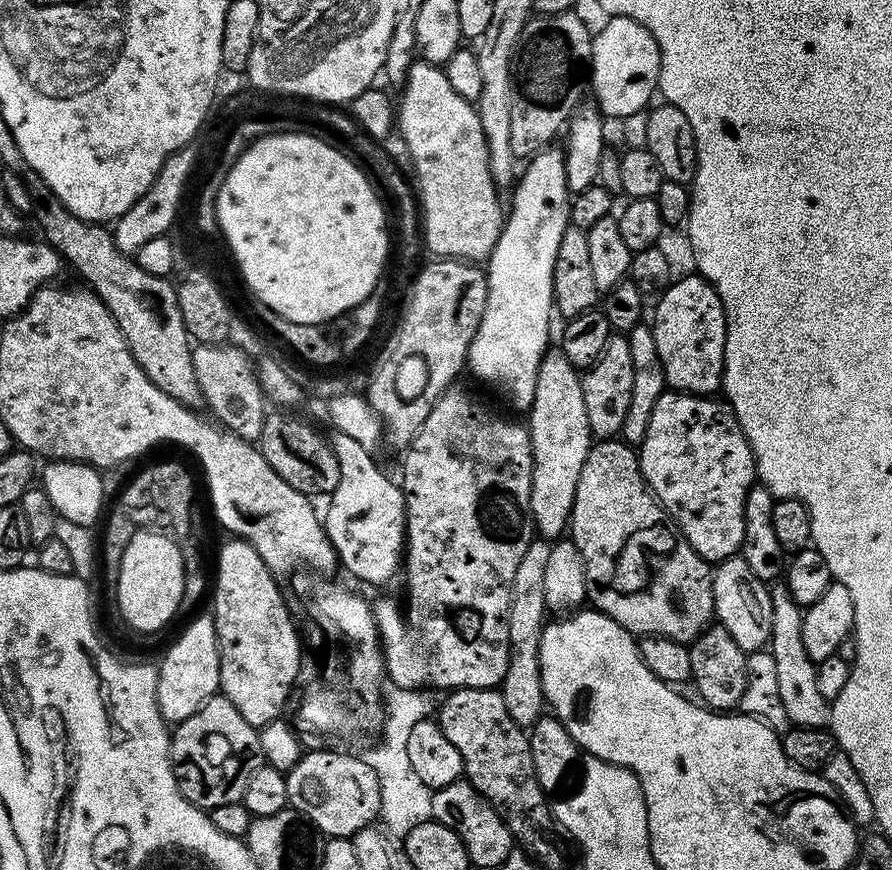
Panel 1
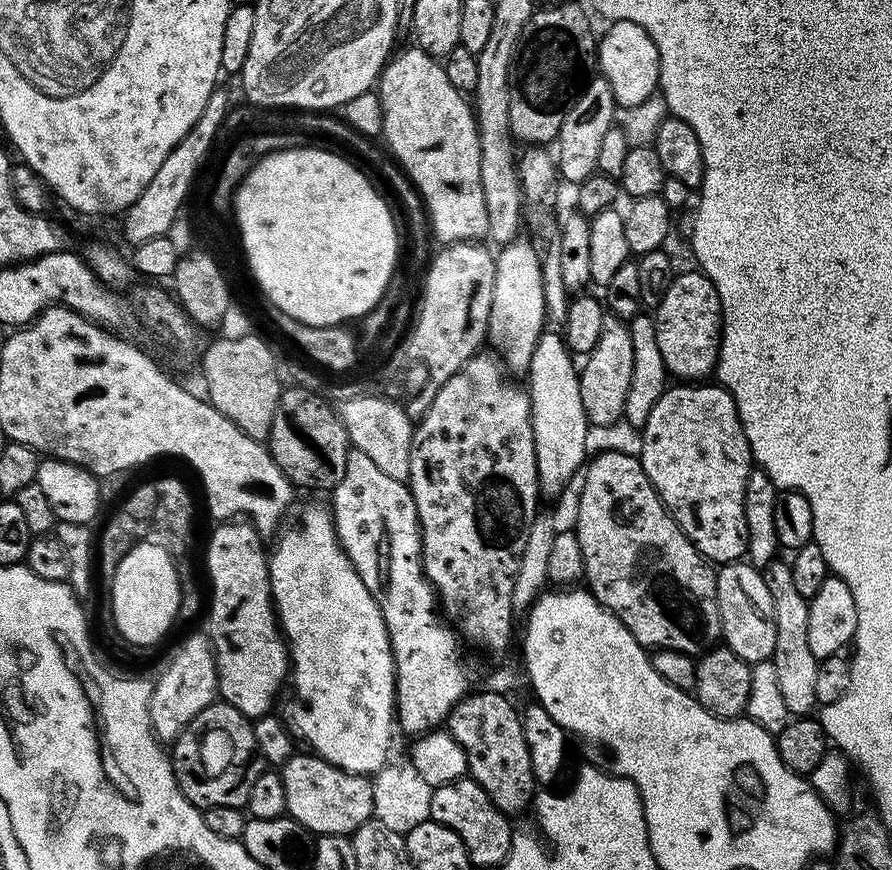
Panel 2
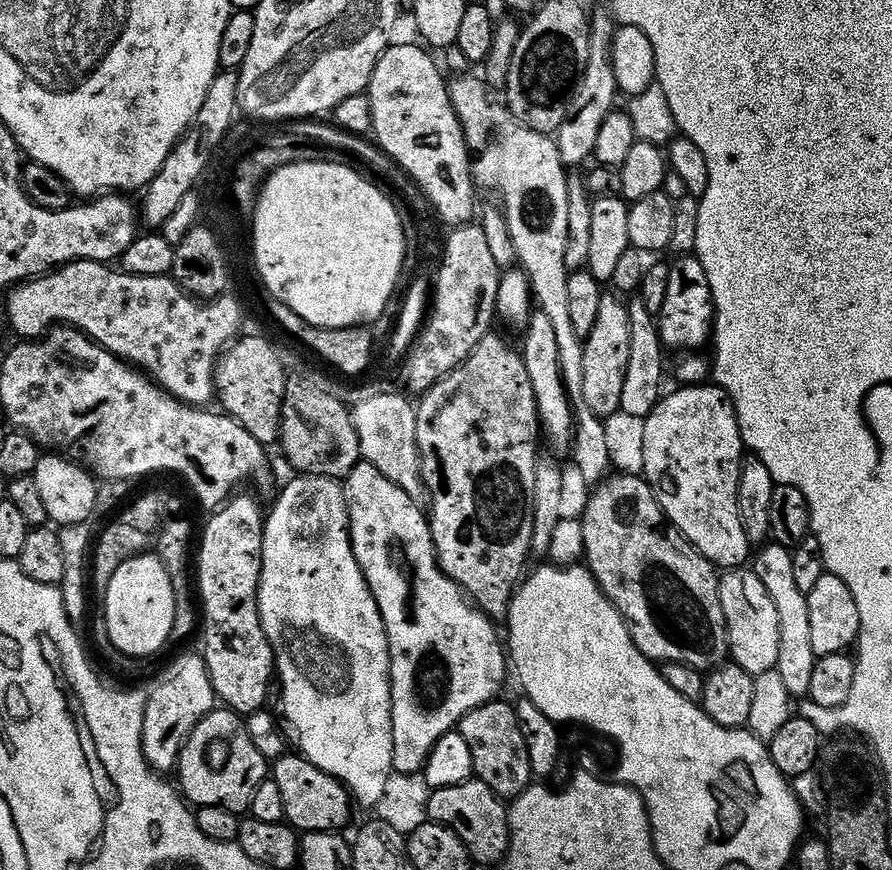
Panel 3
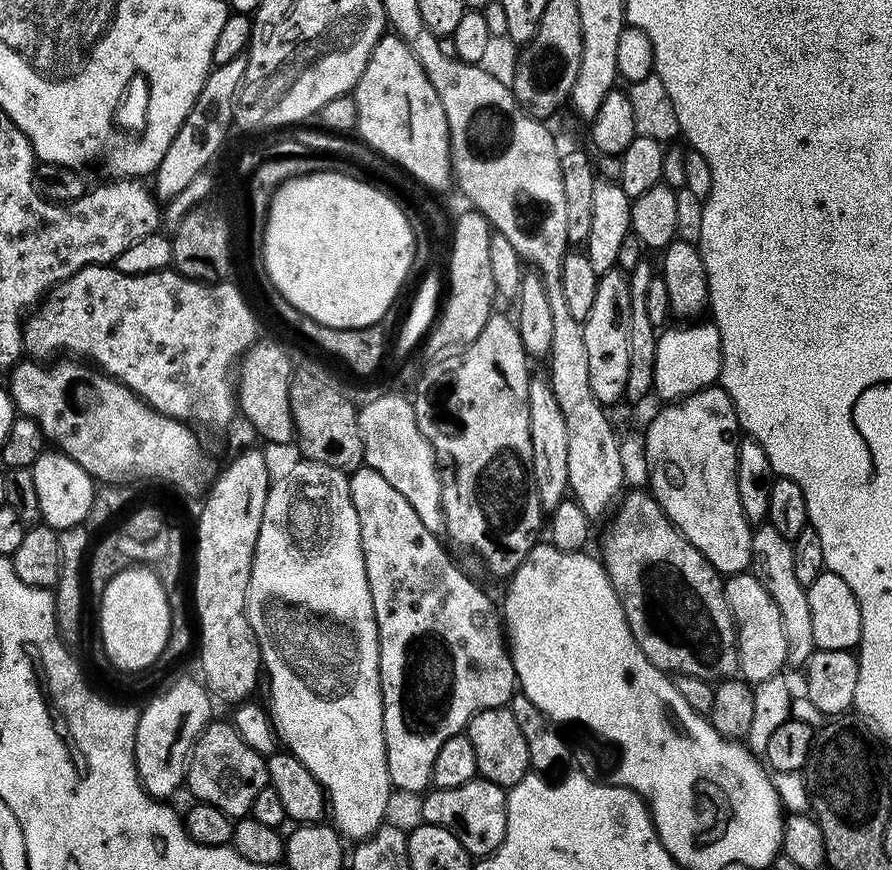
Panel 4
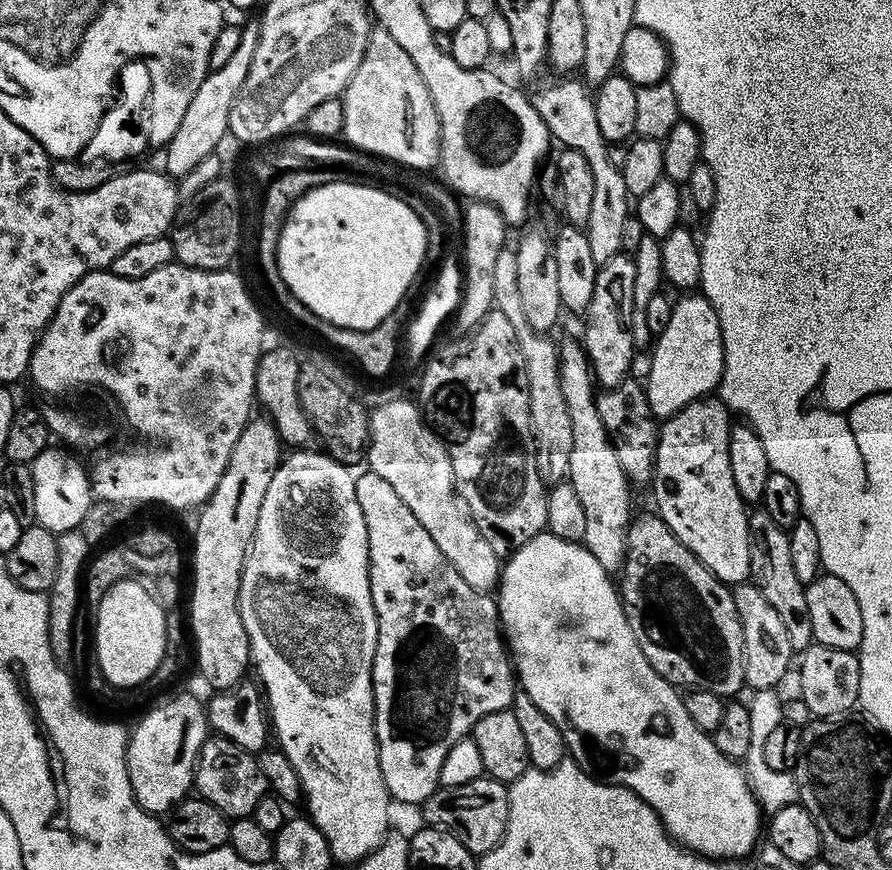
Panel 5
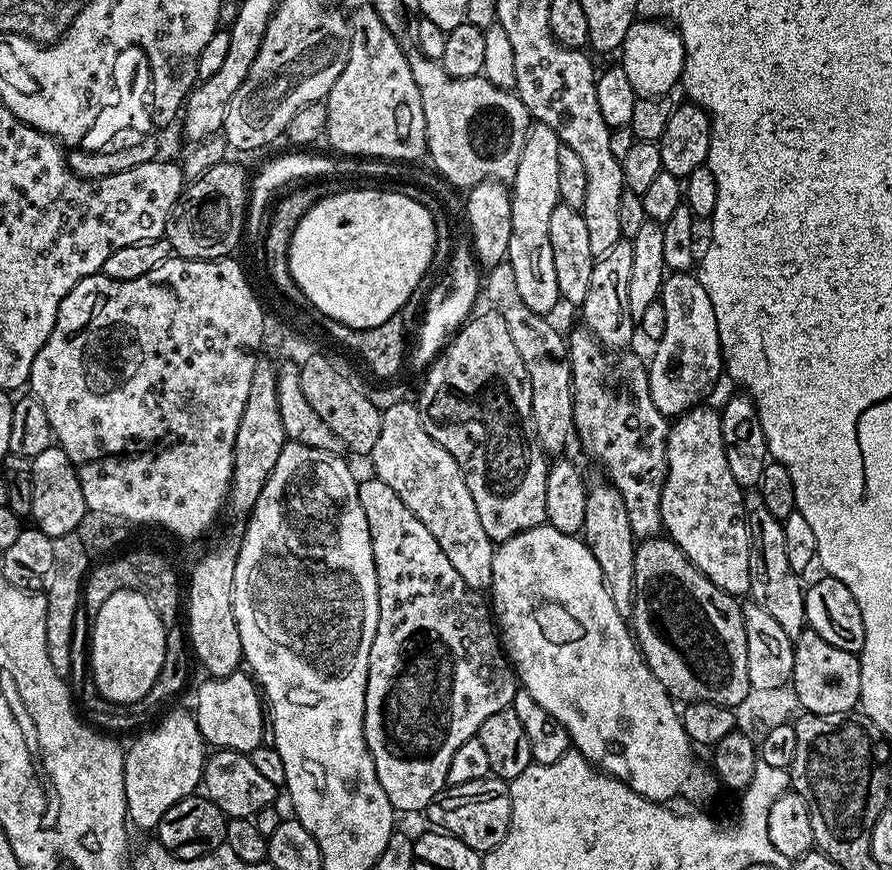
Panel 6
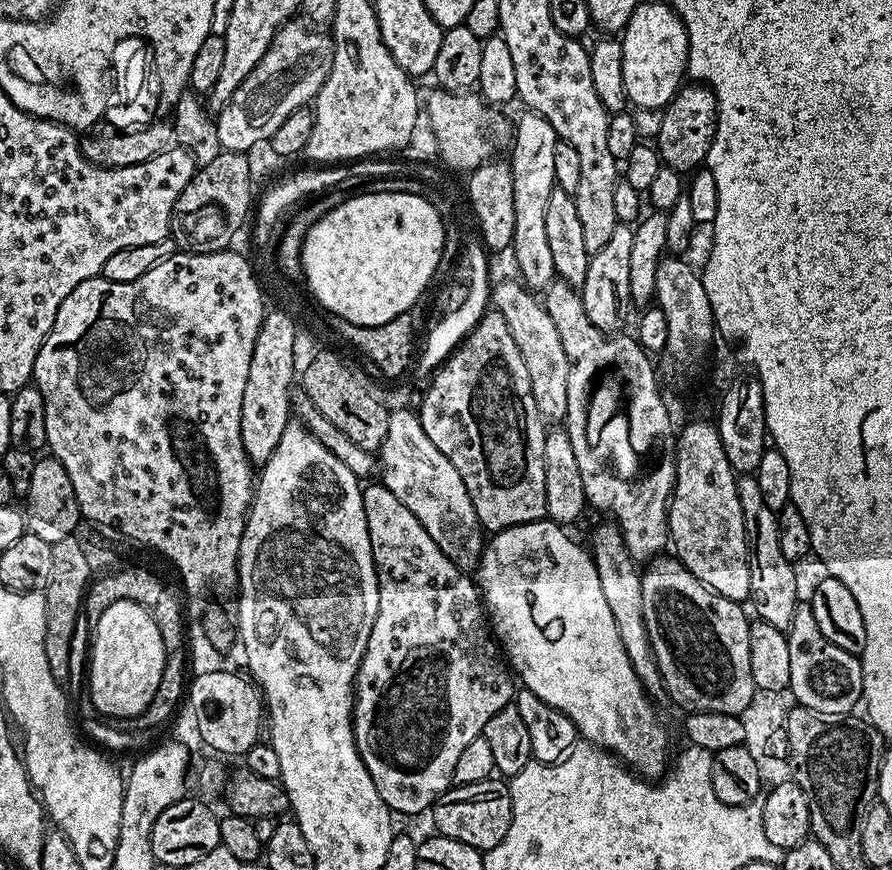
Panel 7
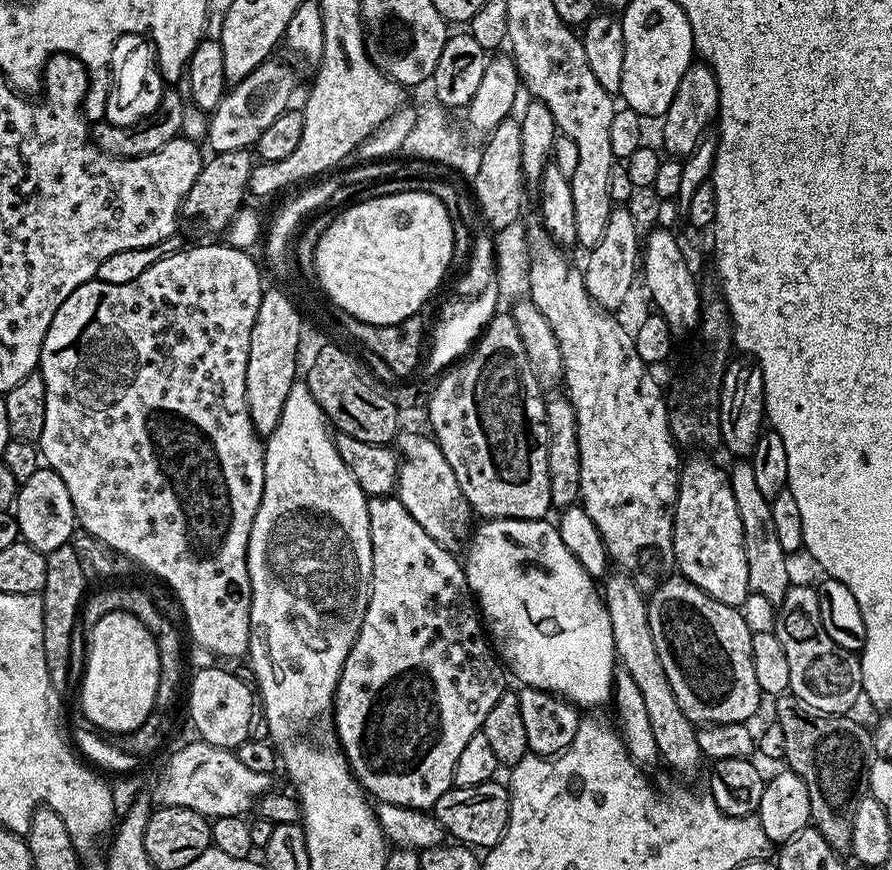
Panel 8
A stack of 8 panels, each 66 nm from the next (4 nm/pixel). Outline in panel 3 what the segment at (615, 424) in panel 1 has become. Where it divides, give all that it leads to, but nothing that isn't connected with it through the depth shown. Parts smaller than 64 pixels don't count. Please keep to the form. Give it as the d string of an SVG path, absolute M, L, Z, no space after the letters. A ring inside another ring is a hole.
M601 295L598 302L598 318L594 318L594 326L590 328L587 336L583 337L582 386L578 393L579 399L584 399L581 400L583 407L601 418L620 410L622 384L626 378L627 359L630 358L628 305L619 295L611 295Z

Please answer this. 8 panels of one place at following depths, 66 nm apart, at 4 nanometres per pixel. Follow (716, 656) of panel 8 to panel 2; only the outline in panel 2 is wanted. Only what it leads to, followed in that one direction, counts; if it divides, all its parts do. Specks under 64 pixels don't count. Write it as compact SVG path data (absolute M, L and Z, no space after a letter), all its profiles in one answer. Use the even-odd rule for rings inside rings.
M597 451L587 461L582 480L583 476L574 531L578 546L582 546L583 579L588 580L587 591L603 608L609 608L646 650L678 650L693 658L707 652L721 639L716 597L717 569L704 559L688 541L686 533L676 525L676 520L656 495L646 470L640 465L639 456Z

